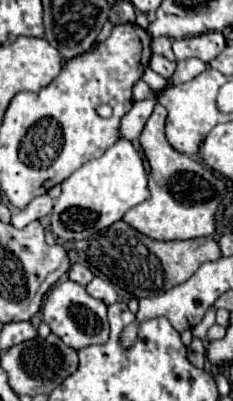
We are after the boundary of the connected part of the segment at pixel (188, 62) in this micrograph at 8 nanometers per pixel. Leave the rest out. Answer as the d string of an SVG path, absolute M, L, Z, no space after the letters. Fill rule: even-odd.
M185 59L185 61L179 61L177 71L167 79L167 85L165 87L173 87L177 83L185 83L189 79L195 79L205 69L207 69L207 63L203 63L201 59Z

